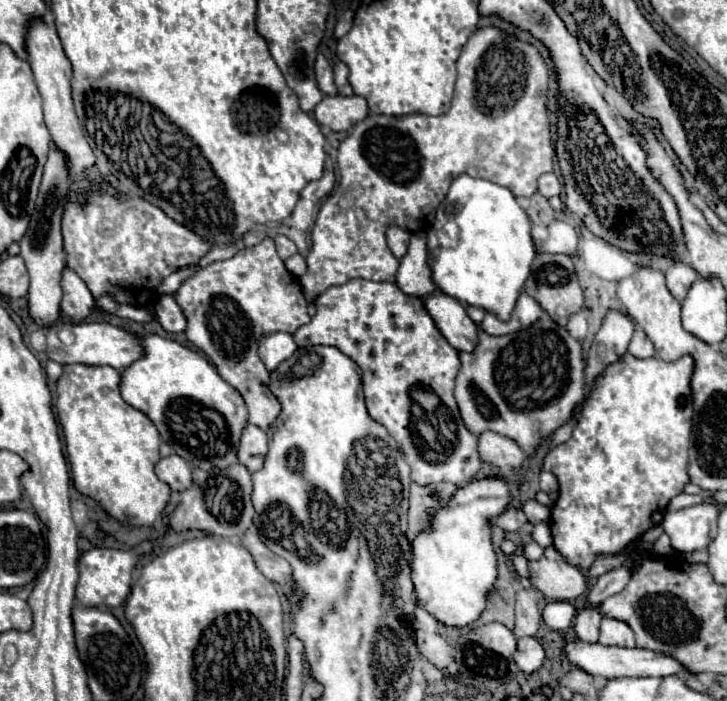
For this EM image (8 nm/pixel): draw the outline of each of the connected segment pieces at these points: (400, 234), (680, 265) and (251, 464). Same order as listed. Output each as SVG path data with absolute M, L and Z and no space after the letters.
M388 226L386 230L386 242L388 242L388 248L392 250L392 254L396 258L402 258L408 250L408 238L410 238L410 232L404 230L404 228L398 228L398 226Z
M674 262L668 270L666 270L666 284L668 290L674 294L674 298L684 300L694 278L698 278L698 272L688 266L686 262Z
M248 422L244 426L244 430L242 430L240 448L238 448L240 464L244 464L250 472L260 470L266 450L268 450L268 436L266 436L266 432Z

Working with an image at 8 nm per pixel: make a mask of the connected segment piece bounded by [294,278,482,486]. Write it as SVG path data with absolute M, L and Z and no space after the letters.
M354 278L342 286L330 286L316 298L316 316L306 326L300 326L298 334L294 332L294 342L298 346L336 346L360 366L364 372L362 384L368 414L386 426L390 436L398 442L416 484L452 482L456 486L464 486L478 474L482 466L476 448L478 436L466 430L452 396L454 378L460 366L458 352L446 342L426 310L422 310L420 298L404 294L392 282L370 282Z

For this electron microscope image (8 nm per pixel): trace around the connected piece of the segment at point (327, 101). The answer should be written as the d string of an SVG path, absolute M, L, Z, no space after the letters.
M324 96L314 108L314 118L334 132L346 132L366 116L368 104L362 96Z

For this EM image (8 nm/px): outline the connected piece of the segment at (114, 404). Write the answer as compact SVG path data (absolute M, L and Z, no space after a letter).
M64 366L55 406L64 430L72 480L110 516L126 518L132 526L152 526L170 502L170 488L154 474L154 464L160 458L160 434L144 412L122 400L118 382L120 372L112 366Z

